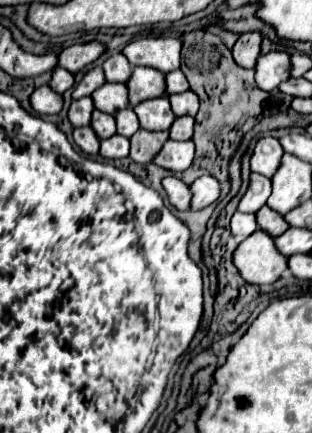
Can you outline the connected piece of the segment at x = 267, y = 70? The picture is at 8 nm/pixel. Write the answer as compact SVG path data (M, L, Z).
M272 51L262 55L256 63L256 83L264 91L274 91L282 81L290 77L288 69L292 69L290 53L286 51Z

